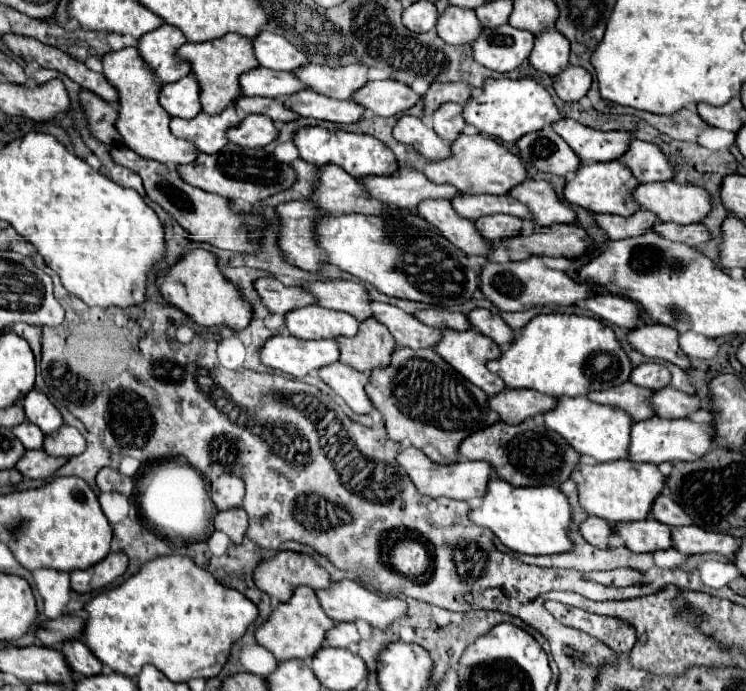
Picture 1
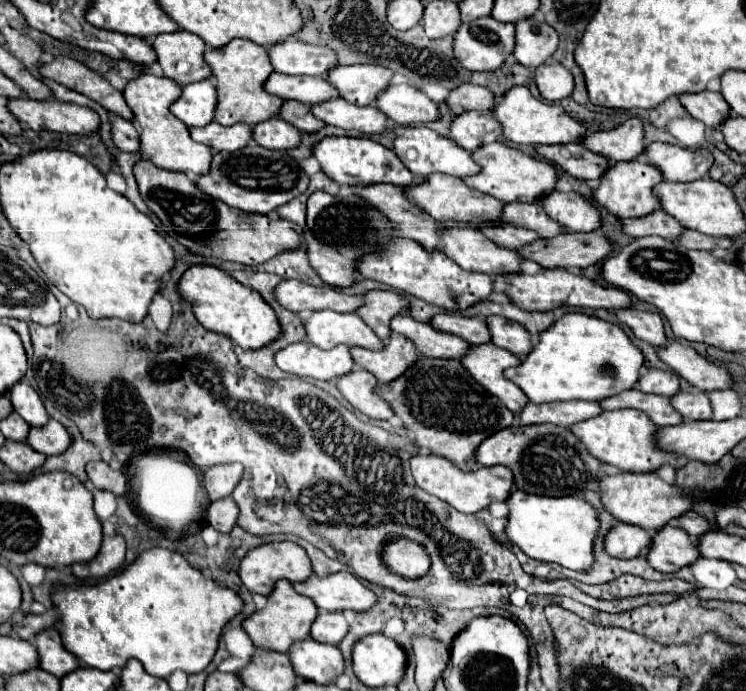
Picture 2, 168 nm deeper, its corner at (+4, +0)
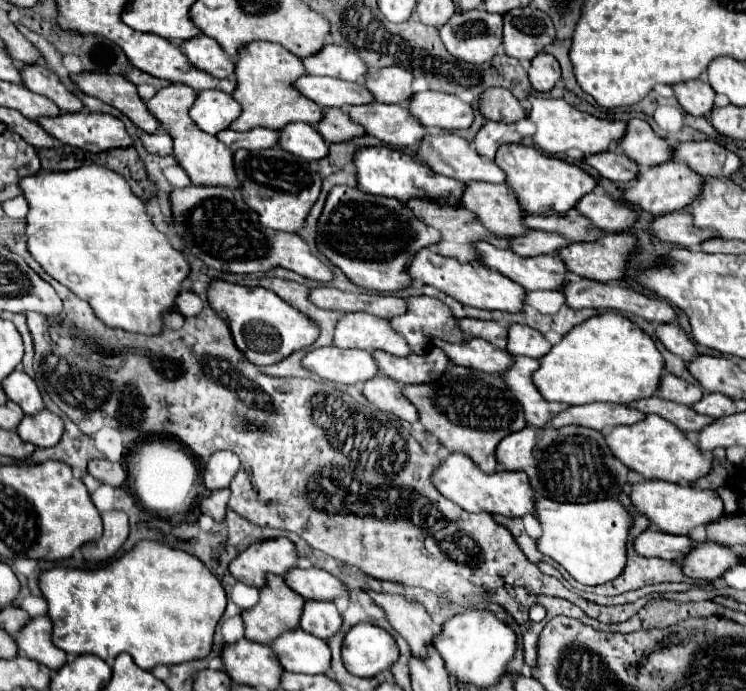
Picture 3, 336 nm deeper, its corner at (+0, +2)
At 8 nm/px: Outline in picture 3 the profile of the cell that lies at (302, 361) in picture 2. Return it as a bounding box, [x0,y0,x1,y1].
[302,347,380,383]

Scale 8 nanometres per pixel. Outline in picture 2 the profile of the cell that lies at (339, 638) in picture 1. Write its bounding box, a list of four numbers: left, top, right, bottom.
[312,613,348,645]

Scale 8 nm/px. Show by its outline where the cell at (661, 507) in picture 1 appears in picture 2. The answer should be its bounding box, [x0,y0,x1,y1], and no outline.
[676,511,712,539]

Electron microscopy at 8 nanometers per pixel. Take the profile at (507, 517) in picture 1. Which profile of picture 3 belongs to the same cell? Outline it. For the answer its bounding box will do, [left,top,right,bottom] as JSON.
[536,497,634,585]

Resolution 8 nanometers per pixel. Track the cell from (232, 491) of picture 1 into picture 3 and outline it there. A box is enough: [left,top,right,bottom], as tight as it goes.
[204,451,240,491]

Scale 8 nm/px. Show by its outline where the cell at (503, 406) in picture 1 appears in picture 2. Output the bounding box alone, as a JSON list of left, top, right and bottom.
[516,401,602,425]

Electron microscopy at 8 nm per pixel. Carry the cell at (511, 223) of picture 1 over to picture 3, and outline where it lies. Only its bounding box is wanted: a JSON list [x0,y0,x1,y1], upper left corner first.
[510,231,570,257]

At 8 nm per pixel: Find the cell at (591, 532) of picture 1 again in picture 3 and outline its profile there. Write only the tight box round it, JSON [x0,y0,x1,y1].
[634,529,692,561]

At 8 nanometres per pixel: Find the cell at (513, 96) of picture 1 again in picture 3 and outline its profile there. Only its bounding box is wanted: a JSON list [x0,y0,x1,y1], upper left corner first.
[528,97,628,157]

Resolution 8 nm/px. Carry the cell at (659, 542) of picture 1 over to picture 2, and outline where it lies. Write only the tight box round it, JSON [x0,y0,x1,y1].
[646,525,698,573]

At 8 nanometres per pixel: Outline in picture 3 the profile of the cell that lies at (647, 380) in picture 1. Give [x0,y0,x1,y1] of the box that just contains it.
[656,373,702,405]

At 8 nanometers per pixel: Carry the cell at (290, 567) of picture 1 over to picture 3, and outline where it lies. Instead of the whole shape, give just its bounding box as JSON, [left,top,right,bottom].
[228,537,296,587]

